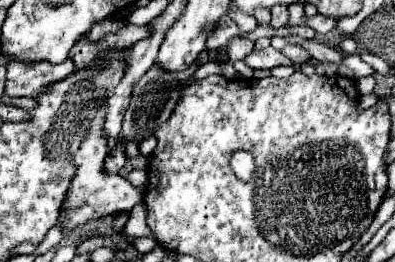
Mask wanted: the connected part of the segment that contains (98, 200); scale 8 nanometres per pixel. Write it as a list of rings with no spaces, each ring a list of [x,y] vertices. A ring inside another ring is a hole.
[[[106,106],[98,110],[98,116],[92,120],[88,136],[82,140],[80,150],[72,158],[74,164],[78,166],[78,172],[72,178],[72,184],[68,188],[66,202],[64,202],[64,206],[68,208],[68,216],[62,220],[64,234],[68,234],[74,226],[86,224],[90,218],[98,218],[98,216],[106,216],[106,214],[118,214],[118,212],[128,212],[136,204],[144,202],[144,188],[132,186],[128,180],[120,175],[102,174],[104,158],[108,154],[108,144],[106,144],[106,138],[102,136],[104,116],[106,116]]]

